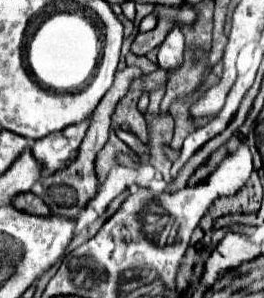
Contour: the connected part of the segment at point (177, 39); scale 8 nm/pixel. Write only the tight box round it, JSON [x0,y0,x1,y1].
[158,28,184,70]

